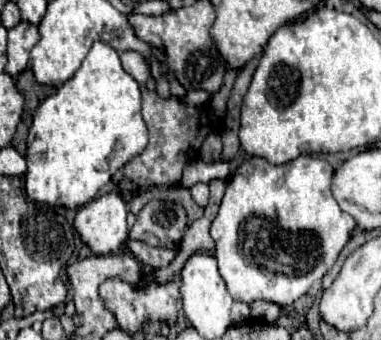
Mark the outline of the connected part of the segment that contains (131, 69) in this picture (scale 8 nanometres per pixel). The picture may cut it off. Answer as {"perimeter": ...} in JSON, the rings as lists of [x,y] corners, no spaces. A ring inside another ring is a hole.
{"perimeter":[[[125,50],[125,52],[121,54],[121,62],[123,62],[125,70],[127,70],[139,84],[145,84],[145,82],[147,82],[147,78],[149,78],[149,64],[147,64],[147,60],[145,60],[139,52],[135,52],[135,50]]]}

